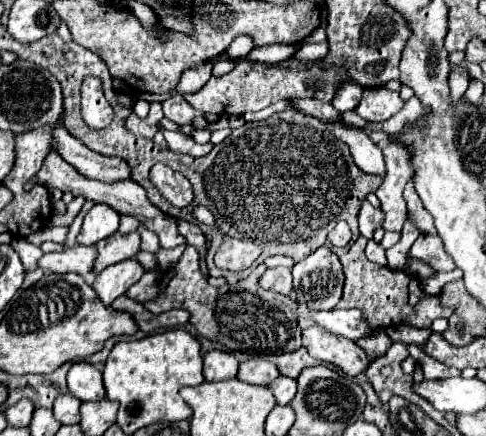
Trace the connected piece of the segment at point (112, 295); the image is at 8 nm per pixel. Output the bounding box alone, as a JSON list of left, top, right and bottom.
[92,258,146,306]

